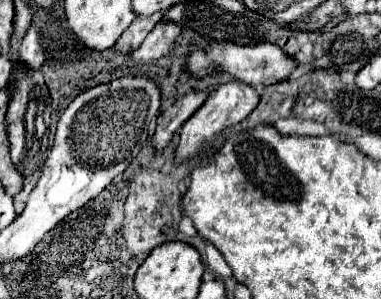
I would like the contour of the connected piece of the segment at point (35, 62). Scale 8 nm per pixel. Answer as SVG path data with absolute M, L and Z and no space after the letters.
M31 26L21 42L21 48L19 48L19 62L27 70L39 70L43 60L45 60L45 54L39 44L39 30L35 26Z

